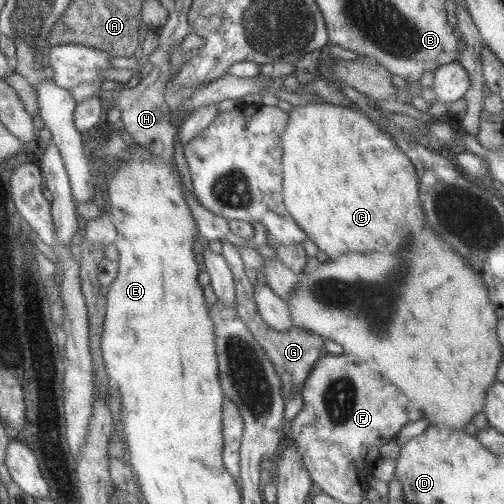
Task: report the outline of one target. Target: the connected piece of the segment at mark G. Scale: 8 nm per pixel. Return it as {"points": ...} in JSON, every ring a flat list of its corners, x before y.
{"points":[[221,241,221,256,229,265,230,272,233,275,235,284,235,301,236,316,243,322,243,325,249,329,252,338,259,344,263,353,267,356,281,380,281,396,287,400,295,390,301,390,303,382,315,361,321,356,321,348,323,348,324,340,312,333,307,333,303,328,291,327,288,332,278,332,277,330,267,326,256,312,256,305,252,298,252,285,244,274,244,264,239,256,238,247,227,241]]}

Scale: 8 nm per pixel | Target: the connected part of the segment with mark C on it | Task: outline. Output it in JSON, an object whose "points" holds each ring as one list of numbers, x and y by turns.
{"points":[[308,103,305,105,293,105,288,111,285,129,281,132,282,150,282,200,287,212,293,217,297,226,306,234,321,252,329,258,337,258,347,252,389,252,397,248,411,230,415,230,423,218,421,212,421,200,419,200,418,178,415,169,407,155,393,142,392,136,382,131,373,121,370,115,362,114,358,109,335,106,323,103]]}

